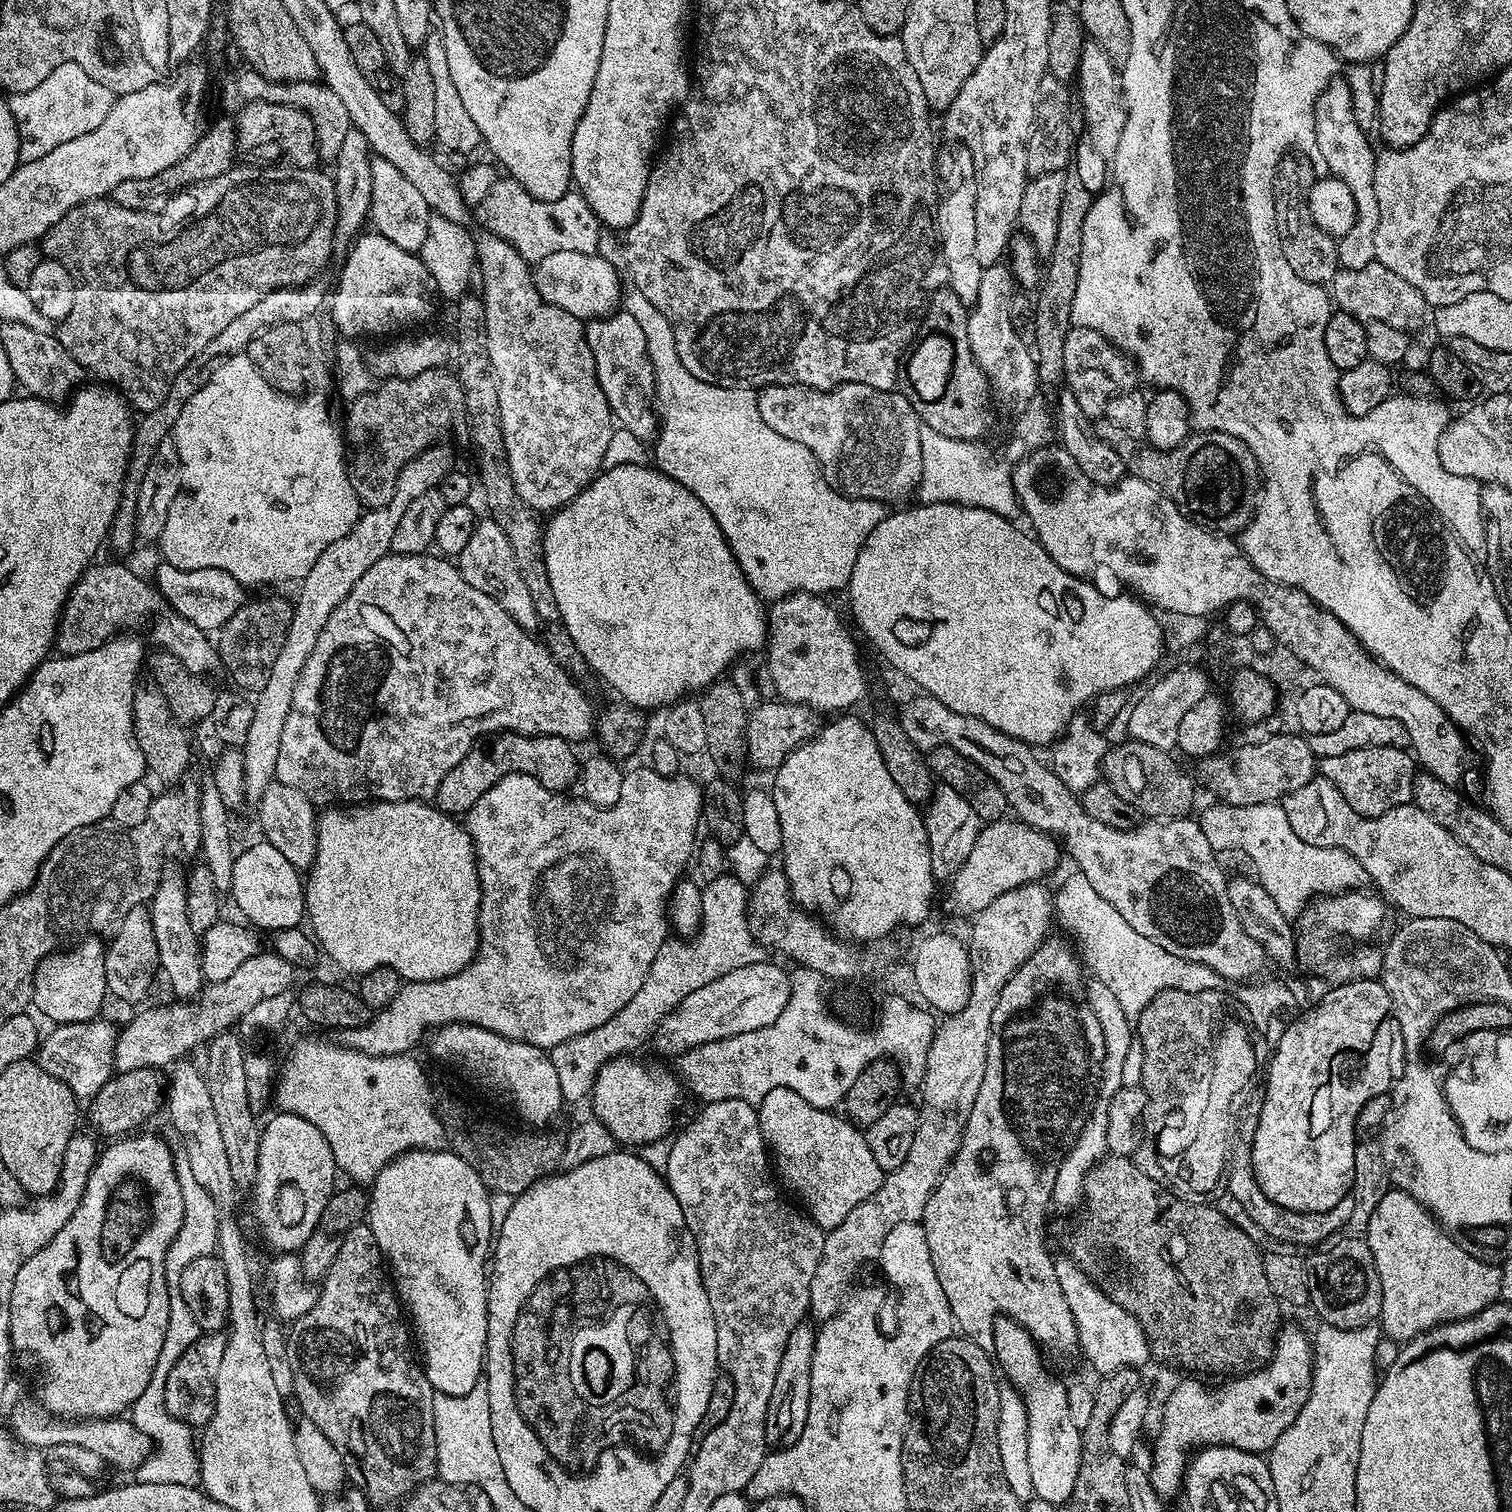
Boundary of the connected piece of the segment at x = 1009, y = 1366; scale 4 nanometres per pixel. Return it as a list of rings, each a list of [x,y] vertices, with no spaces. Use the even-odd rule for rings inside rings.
[[[1011,1318],[997,1319],[992,1325],[992,1346],[995,1363],[999,1371],[1009,1376],[1011,1387],[1015,1388],[1024,1398],[1026,1406],[1026,1422],[1028,1423],[1028,1449],[1030,1450],[1030,1474],[1026,1477],[1027,1483],[1032,1483],[1035,1499],[1050,1502],[1054,1505],[1065,1504],[1074,1494],[1074,1482],[1078,1482],[1078,1466],[1080,1465],[1080,1437],[1082,1429],[1074,1426],[1070,1418],[1068,1405],[1068,1389],[1065,1381],[1055,1380],[1044,1369],[1042,1349],[1035,1338],[1016,1320]]]

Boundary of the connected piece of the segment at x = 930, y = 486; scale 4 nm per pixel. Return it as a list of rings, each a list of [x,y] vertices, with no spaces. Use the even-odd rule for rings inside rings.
[[[921,427],[920,437],[922,438],[922,474],[920,475],[920,483],[922,493],[924,492],[923,499],[927,503],[974,506],[1009,518],[1017,515],[1016,492],[1012,489],[1012,479],[1010,477],[1012,468],[1002,457],[992,457],[991,450],[983,448],[983,443],[946,438],[946,434],[938,434],[938,430]]]

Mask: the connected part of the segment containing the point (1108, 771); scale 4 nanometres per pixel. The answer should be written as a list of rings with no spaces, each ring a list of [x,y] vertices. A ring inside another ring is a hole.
[[[1128,738],[1125,744],[1113,743],[1104,756],[1102,765],[1103,779],[1115,790],[1118,798],[1122,798],[1136,809],[1144,818],[1184,818],[1189,815],[1192,808],[1192,780],[1182,772],[1178,765],[1171,759],[1169,753],[1160,748],[1146,746],[1142,742]]]

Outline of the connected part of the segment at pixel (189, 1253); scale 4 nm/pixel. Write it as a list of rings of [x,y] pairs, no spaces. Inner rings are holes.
[[[186,1170],[180,1172],[180,1185],[182,1186],[182,1198],[184,1199],[184,1221],[178,1230],[176,1240],[170,1242],[170,1250],[166,1250],[166,1258],[164,1259],[168,1293],[172,1296],[170,1298],[170,1322],[166,1322],[166,1339],[162,1341],[162,1351],[158,1354],[158,1366],[154,1366],[154,1374],[140,1399],[141,1405],[146,1406],[159,1407],[163,1403],[163,1394],[170,1370],[174,1370],[174,1364],[182,1358],[182,1354],[186,1354],[186,1350],[190,1350],[190,1346],[194,1346],[194,1342],[200,1339],[202,1335],[198,1322],[194,1322],[194,1314],[190,1314],[190,1310],[180,1301],[180,1279],[182,1278],[182,1270],[186,1270],[186,1266],[190,1266],[190,1262],[195,1262],[198,1258],[206,1258],[215,1253],[216,1231],[222,1219],[216,1206],[216,1200],[210,1198],[210,1194],[206,1194],[204,1187],[198,1186],[198,1182],[194,1182],[194,1178]]]

